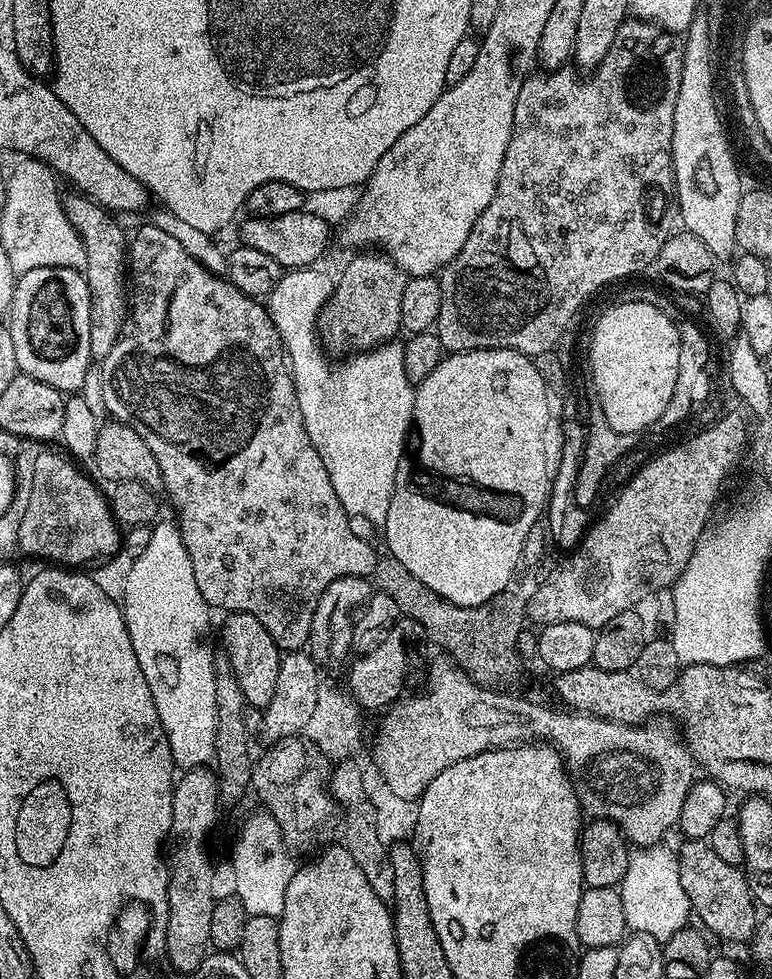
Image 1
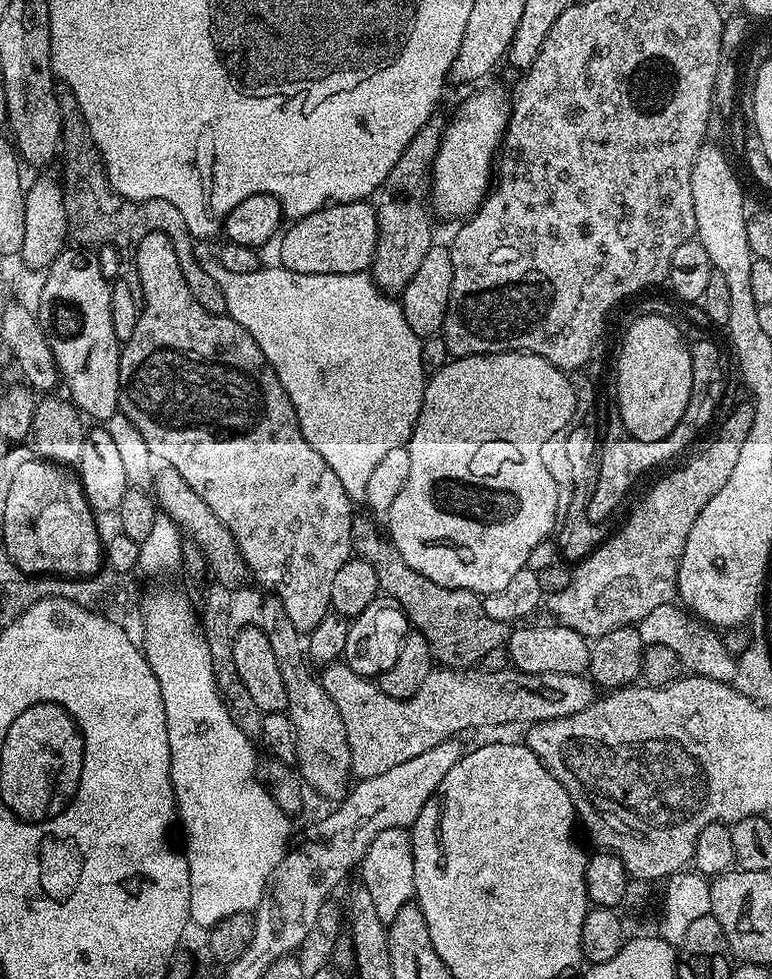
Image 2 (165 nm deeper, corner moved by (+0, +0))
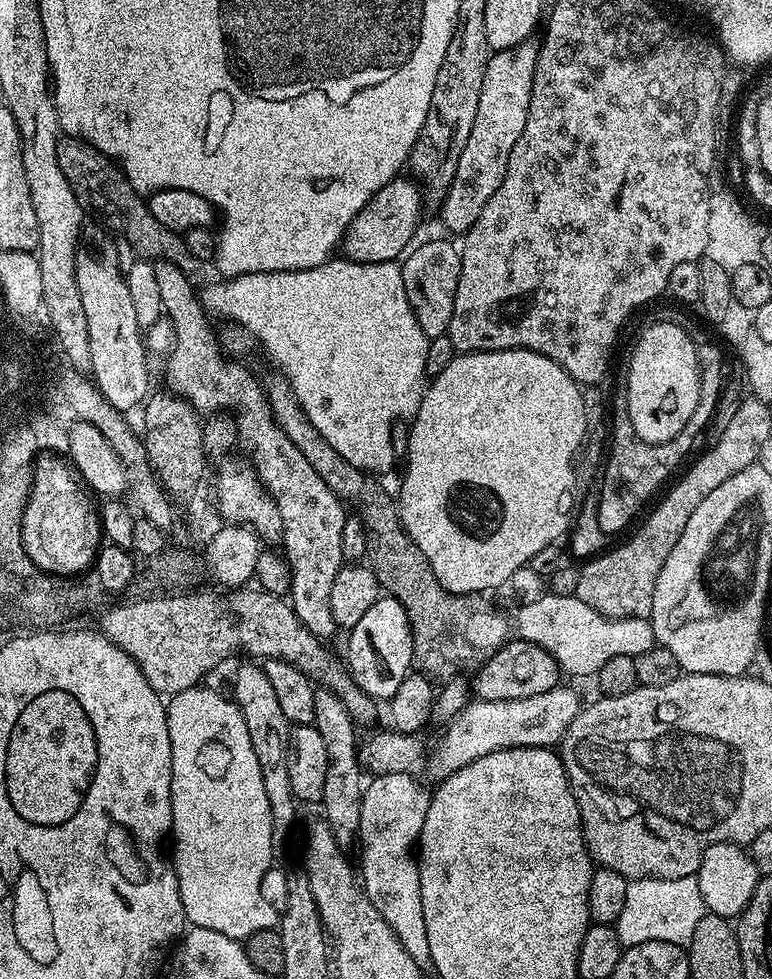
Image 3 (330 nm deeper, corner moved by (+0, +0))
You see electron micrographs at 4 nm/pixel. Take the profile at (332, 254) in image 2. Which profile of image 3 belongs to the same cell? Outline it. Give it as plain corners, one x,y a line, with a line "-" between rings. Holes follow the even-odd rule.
397,178
391,180
386,186
382,186
382,190
374,194
374,198
357,214
354,223
344,233
342,252
353,264
399,261
405,255
409,245
413,243
412,235
415,234
416,227
420,224
422,188
415,179
404,179

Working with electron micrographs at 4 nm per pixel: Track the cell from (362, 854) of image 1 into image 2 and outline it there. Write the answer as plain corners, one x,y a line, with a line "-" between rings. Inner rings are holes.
268,594
260,604
258,626
269,639
270,650
277,659
278,670
287,694
287,713
295,730
295,765
301,781
312,786
322,797
339,802
349,791
351,781
350,748
346,728
338,706
330,698
319,679
310,674
307,666
309,638
294,622
278,597

